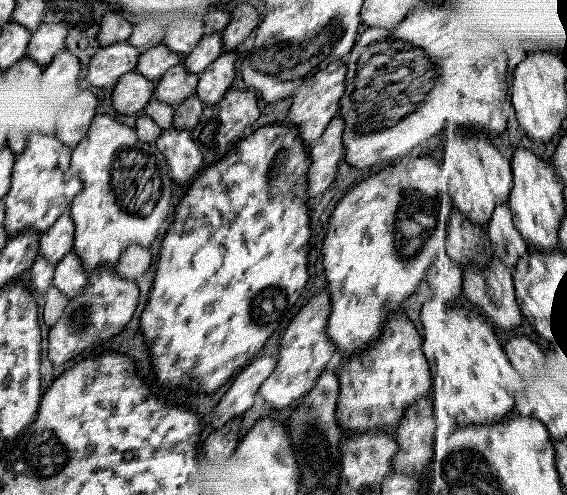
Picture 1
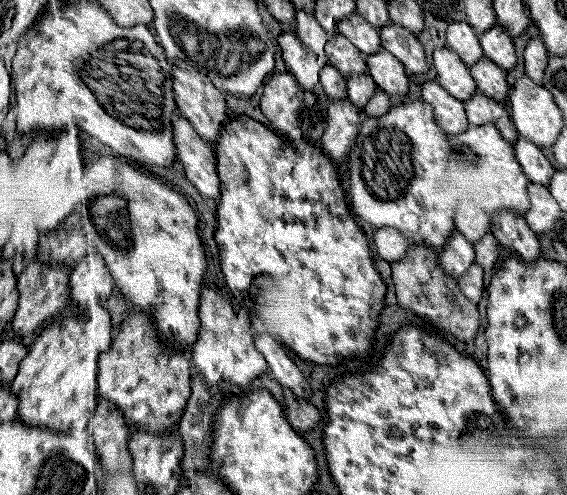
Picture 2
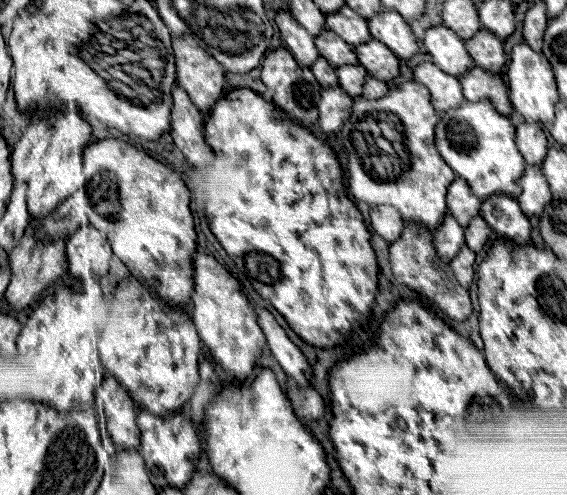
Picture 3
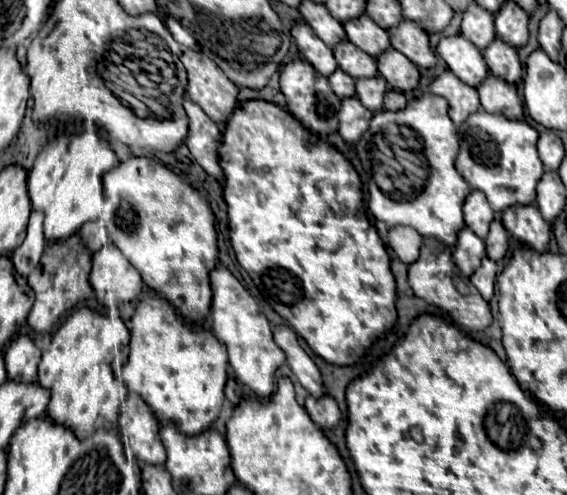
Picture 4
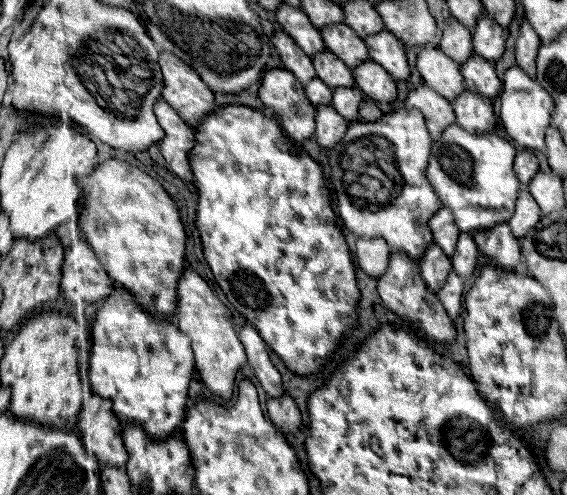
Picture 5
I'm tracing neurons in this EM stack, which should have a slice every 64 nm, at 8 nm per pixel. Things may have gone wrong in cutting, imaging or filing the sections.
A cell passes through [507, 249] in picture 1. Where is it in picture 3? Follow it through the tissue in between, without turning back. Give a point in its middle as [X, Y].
[12, 226]

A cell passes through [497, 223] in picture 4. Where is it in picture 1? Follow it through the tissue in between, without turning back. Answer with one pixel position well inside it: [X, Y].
[41, 274]

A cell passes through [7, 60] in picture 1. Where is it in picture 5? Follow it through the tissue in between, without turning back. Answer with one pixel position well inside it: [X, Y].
[489, 39]

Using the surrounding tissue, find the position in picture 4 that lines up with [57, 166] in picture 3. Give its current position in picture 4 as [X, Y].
[76, 194]

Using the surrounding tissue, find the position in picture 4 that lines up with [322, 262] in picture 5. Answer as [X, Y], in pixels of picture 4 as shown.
[351, 245]

